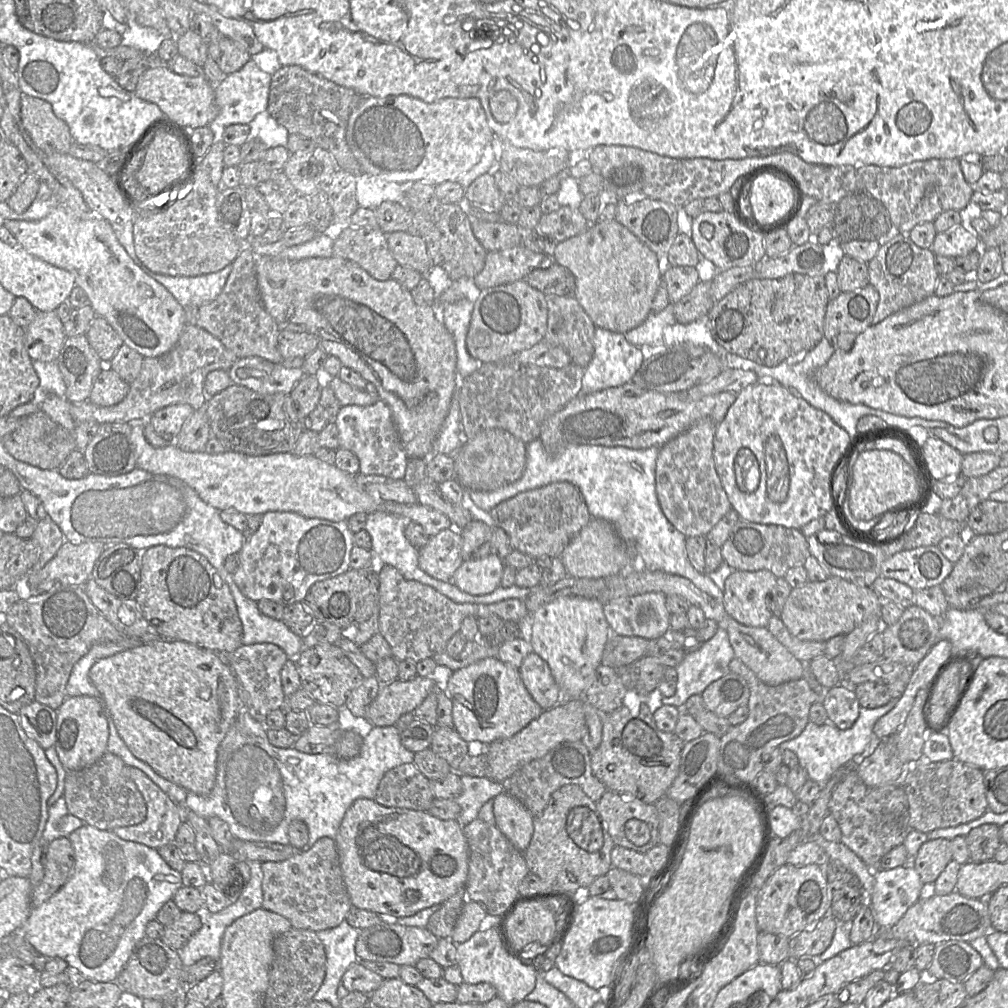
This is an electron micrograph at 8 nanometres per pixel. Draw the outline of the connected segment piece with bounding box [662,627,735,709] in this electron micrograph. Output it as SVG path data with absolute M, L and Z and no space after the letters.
M719 627L712 638L703 642L701 646L686 654L683 661L675 667L677 671L676 691L673 696L663 697L663 705L671 705L683 709L687 699L694 694L701 694L708 685L729 673L729 662L735 657L728 634Z

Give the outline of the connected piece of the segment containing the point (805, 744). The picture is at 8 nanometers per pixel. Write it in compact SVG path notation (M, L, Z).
M891 699L886 705L874 709L860 707L858 718L846 730L840 730L830 723L816 725L808 722L800 735L781 743L779 748L795 753L800 761L800 766L806 770L808 779L824 784L840 768L855 766L856 761L869 756L875 751L880 740L873 733L874 724L879 718L892 710L898 700Z

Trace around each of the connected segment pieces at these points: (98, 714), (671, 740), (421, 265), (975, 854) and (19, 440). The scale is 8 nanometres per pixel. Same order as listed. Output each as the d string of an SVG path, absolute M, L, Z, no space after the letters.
M90 696L66 697L57 713L55 749L66 771L95 763L107 752L109 727L102 702Z
M646 704L633 709L623 705L603 714L602 740L599 747L591 751L592 771L607 790L654 804L666 795L678 775L683 745L675 733L657 728Z
M394 231L387 233L386 238L398 264L409 266L421 274L428 272L433 263L422 237L409 231Z
M984 824L972 829L965 836L969 851L969 862L982 863L994 860L994 854L1002 843L999 827L993 824Z
M41 409L23 417L20 425L6 434L1 441L6 451L17 460L49 470L58 470L68 455L76 448L73 432L54 422Z

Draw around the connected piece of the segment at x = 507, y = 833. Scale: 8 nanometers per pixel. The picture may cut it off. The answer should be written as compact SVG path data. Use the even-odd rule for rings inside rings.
M507 793L493 799L495 825L503 835L524 852L529 846L534 831L534 816L517 799Z

